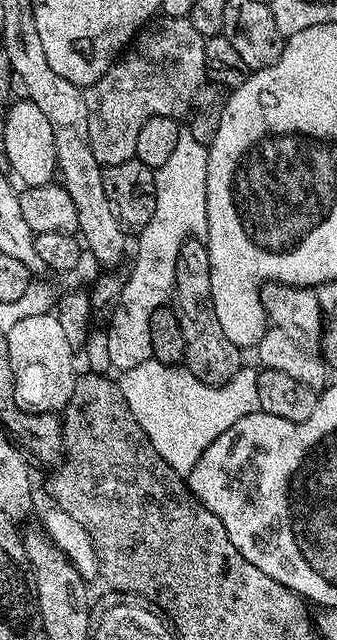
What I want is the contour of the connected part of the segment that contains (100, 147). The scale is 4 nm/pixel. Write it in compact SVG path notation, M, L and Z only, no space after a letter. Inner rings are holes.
M155 18L146 24L134 36L129 47L122 52L120 58L110 66L91 87L85 88L84 94L88 105L88 137L92 145L92 153L96 153L96 161L103 168L112 165L124 165L124 161L134 158L136 153L136 133L140 133L140 125L148 121L148 117L172 117L178 119L185 116L190 109L192 97L196 89L207 82L204 65L204 49L206 39L196 33L189 18L168 19Z

